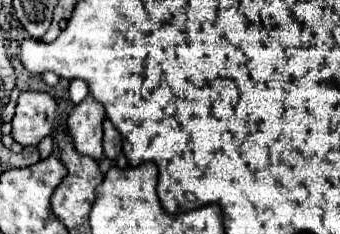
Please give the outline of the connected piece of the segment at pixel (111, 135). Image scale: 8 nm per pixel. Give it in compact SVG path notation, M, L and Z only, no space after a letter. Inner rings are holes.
M107 118L103 120L103 152L107 158L117 158L121 154L121 134Z

